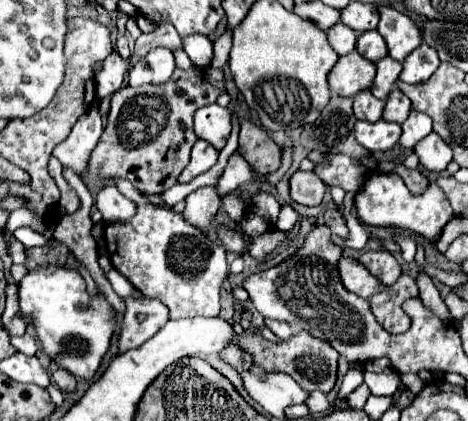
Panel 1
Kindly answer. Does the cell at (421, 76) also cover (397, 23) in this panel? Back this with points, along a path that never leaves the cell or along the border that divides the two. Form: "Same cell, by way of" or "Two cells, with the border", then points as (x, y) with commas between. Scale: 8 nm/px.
Two cells, with the border (402, 62), (405, 61), (407, 55), (411, 54), (411, 51), (417, 49), (419, 45), (422, 45), (422, 43)

